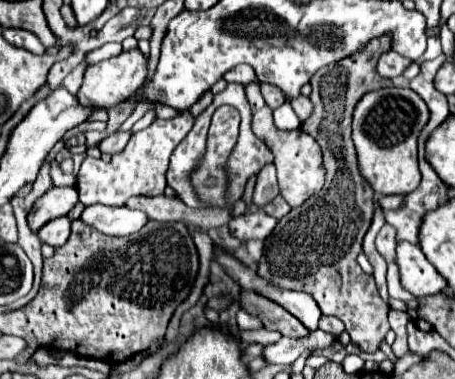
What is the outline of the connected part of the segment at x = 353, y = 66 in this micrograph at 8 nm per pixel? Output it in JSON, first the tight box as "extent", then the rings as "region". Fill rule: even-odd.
{"extent":[258,33,392,351],"region":[[[386,33],[378,39],[372,39],[370,43],[366,43],[366,47],[334,65],[322,67],[314,77],[312,77],[312,93],[310,93],[310,101],[314,105],[312,115],[300,125],[302,131],[306,131],[310,137],[314,137],[322,149],[322,161],[324,161],[324,169],[326,169],[326,183],[324,187],[312,195],[310,199],[306,199],[300,207],[290,209],[288,215],[284,215],[278,225],[274,227],[274,231],[266,237],[264,243],[264,255],[258,261],[258,275],[266,281],[278,283],[280,289],[292,289],[292,291],[304,291],[308,295],[314,297],[314,301],[318,303],[320,311],[324,315],[334,315],[338,317],[344,325],[348,335],[352,337],[352,343],[356,343],[362,351],[376,351],[380,341],[384,339],[384,335],[388,333],[390,325],[388,325],[388,305],[380,299],[378,289],[374,285],[374,277],[366,275],[360,265],[356,263],[356,257],[362,249],[362,239],[372,223],[372,215],[374,215],[374,191],[372,187],[362,179],[360,171],[358,171],[358,163],[356,163],[356,151],[350,139],[350,123],[352,123],[352,111],[356,107],[356,103],[360,101],[362,95],[366,95],[368,91],[374,89],[382,89],[382,87],[390,87],[392,81],[384,79],[378,75],[376,71],[376,63],[380,59],[382,53],[390,51],[392,47],[392,37]]]}

